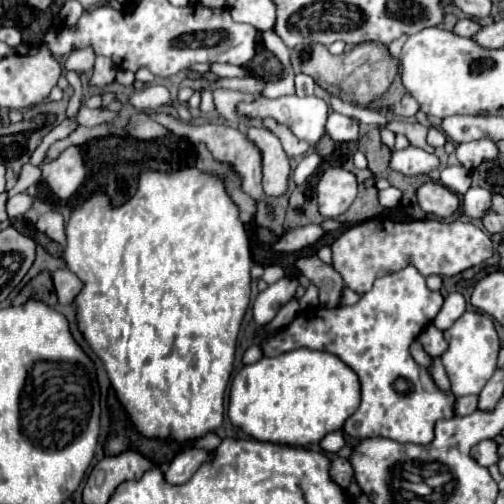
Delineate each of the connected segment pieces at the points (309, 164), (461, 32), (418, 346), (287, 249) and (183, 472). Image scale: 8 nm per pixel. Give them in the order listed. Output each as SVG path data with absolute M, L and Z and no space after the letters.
M308 153L302 157L302 161L296 165L296 169L292 171L292 181L296 185L302 185L306 179L316 171L322 164L323 159L318 153Z
M462 19L462 21L458 21L454 25L452 33L458 33L458 37L472 37L478 29L480 29L478 21L474 21L474 19Z
M418 339L412 343L410 353L412 353L414 361L418 361L418 365L422 365L422 367L426 367L426 369L430 369L430 365L432 365L432 357L422 349L422 343L420 343Z
M304 225L304 227L298 227L298 229L286 231L272 245L272 249L280 251L280 253L294 253L294 251L300 251L308 245L314 245L322 235L324 235L324 231L322 231L320 225Z
M204 449L184 451L184 453L180 453L180 455L176 455L172 459L172 463L168 465L168 469L164 471L164 479L170 485L182 485L182 483L186 483L196 473L196 469L206 459L210 459L210 451L204 451Z

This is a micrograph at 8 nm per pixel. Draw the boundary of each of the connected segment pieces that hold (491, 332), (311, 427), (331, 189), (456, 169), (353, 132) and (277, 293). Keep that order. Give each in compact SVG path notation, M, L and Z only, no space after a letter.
M466 311L448 331L444 331L444 339L448 341L448 351L440 359L450 377L452 393L456 397L478 395L492 377L492 373L496 371L496 361L500 351L500 341L492 319L478 311Z
M294 349L278 357L262 357L234 375L228 417L232 425L258 441L306 447L330 431L340 431L358 405L360 383L348 365L332 353Z
M328 167L318 181L318 207L324 217L340 217L356 199L356 175L344 167Z
M452 165L452 167L446 167L440 175L440 181L442 185L446 185L450 191L454 191L456 195L464 195L470 187L470 171L462 165Z
M332 113L326 123L326 133L332 137L336 143L346 143L354 141L358 137L358 123L346 115Z
M284 277L276 283L272 283L268 289L260 291L256 301L254 301L254 321L258 325L266 325L268 321L274 319L274 315L278 313L278 309L288 303L294 293L296 293L296 287L298 287L298 281L296 279L290 279L290 277Z

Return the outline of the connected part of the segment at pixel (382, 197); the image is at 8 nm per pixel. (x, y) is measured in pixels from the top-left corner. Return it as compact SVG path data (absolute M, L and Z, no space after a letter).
M388 187L388 189L378 191L378 201L380 201L380 205L384 205L386 209L396 207L396 205L400 203L400 197L402 197L402 193L400 193L396 187Z

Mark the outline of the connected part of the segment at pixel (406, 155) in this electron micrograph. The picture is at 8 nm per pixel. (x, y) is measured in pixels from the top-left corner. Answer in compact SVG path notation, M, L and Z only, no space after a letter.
M410 145L410 147L402 149L402 151L394 151L394 153L392 153L390 167L392 167L394 171L404 173L404 175L430 173L434 167L438 167L438 157Z

